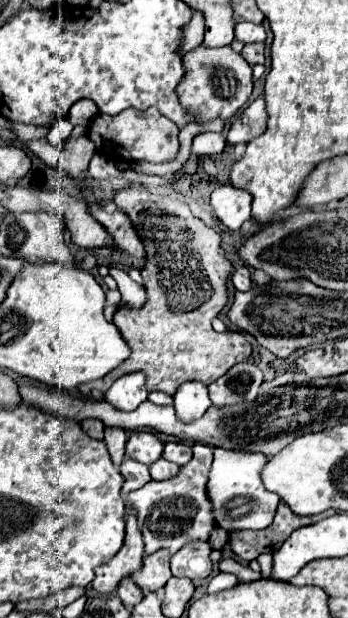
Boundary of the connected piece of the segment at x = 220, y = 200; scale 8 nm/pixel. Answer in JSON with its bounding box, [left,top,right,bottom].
[211,184,251,230]

